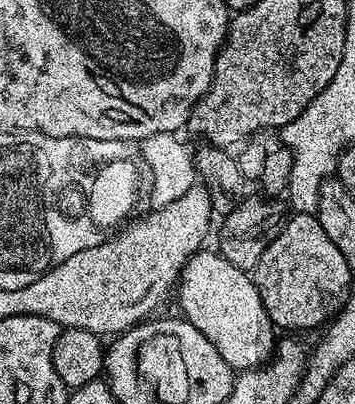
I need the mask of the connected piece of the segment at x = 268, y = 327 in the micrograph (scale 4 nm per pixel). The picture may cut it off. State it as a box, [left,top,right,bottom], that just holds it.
[177,249,277,372]

